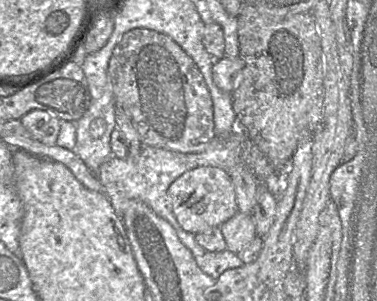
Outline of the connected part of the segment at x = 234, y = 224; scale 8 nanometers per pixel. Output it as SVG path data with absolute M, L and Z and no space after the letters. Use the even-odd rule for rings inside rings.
M239 211L221 224L220 230L225 239L226 249L235 254L242 251L257 235L252 215Z

